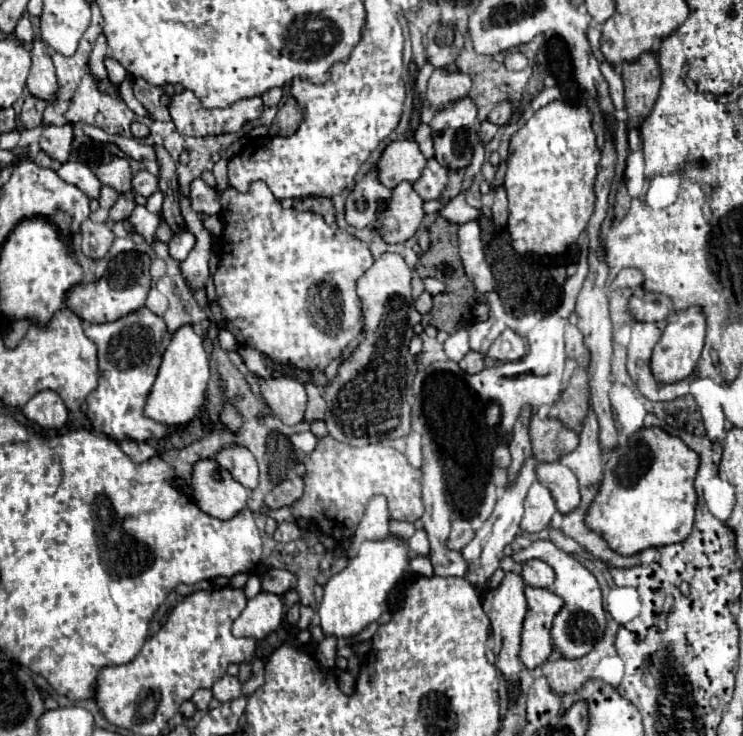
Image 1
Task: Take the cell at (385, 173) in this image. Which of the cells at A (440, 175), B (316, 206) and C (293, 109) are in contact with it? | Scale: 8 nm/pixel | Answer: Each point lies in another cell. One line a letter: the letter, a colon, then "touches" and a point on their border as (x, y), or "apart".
A: touches (421, 172)
B: apart
C: apart

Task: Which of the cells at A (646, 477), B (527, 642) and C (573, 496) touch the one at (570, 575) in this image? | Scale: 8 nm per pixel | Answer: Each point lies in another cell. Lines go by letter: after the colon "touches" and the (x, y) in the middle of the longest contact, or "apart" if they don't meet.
A: apart
B: touches (555, 616)
C: apart

